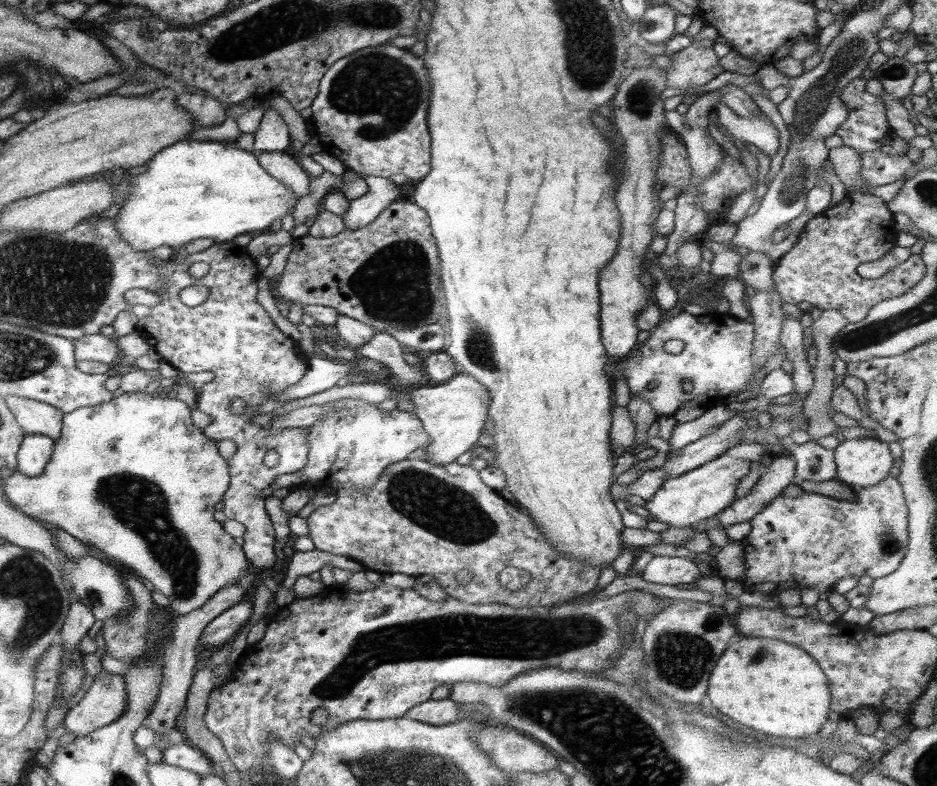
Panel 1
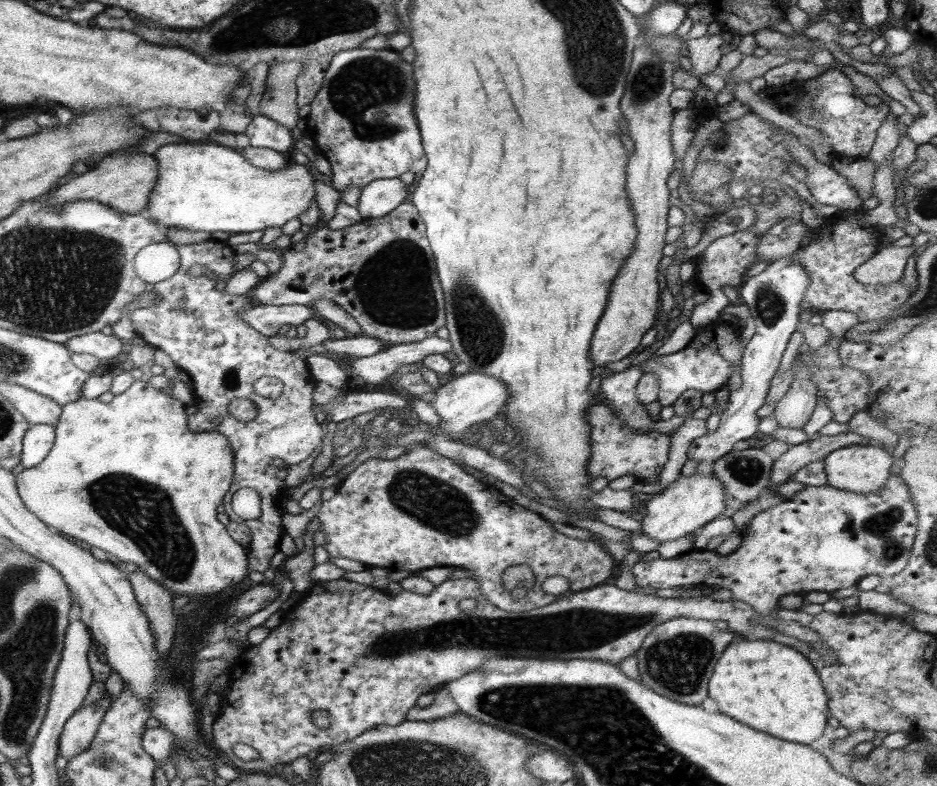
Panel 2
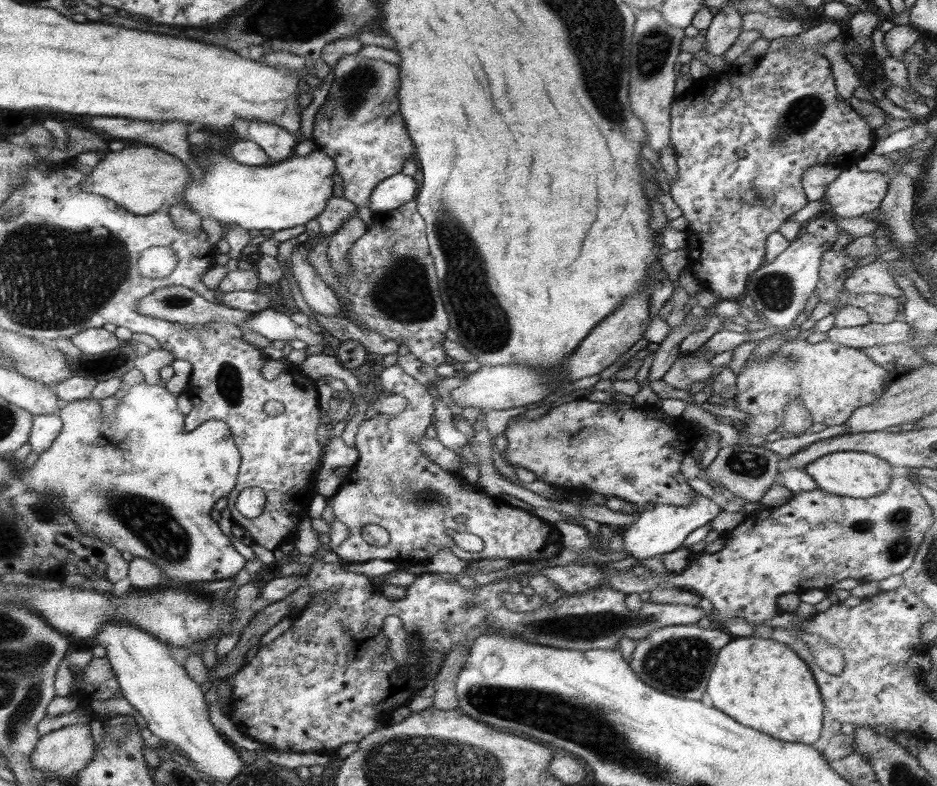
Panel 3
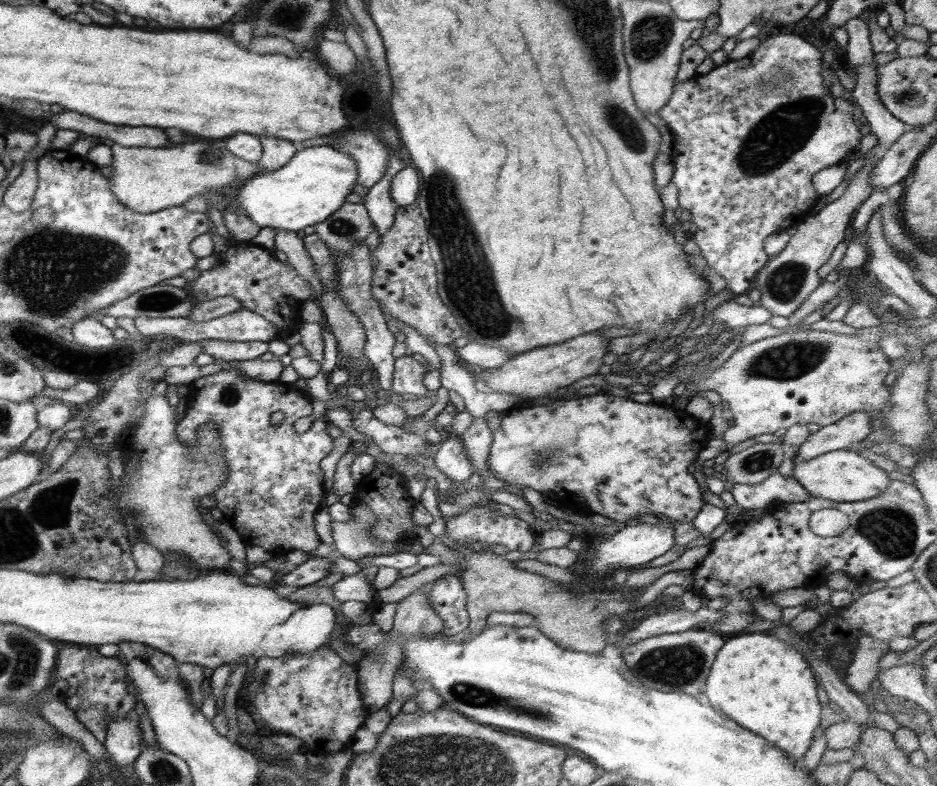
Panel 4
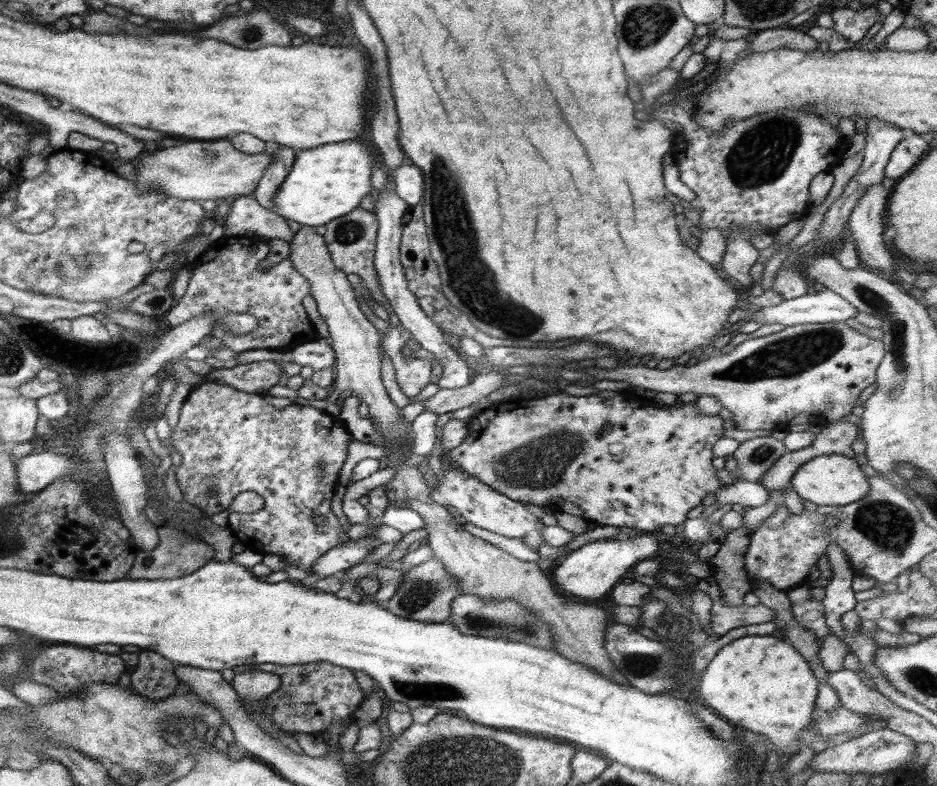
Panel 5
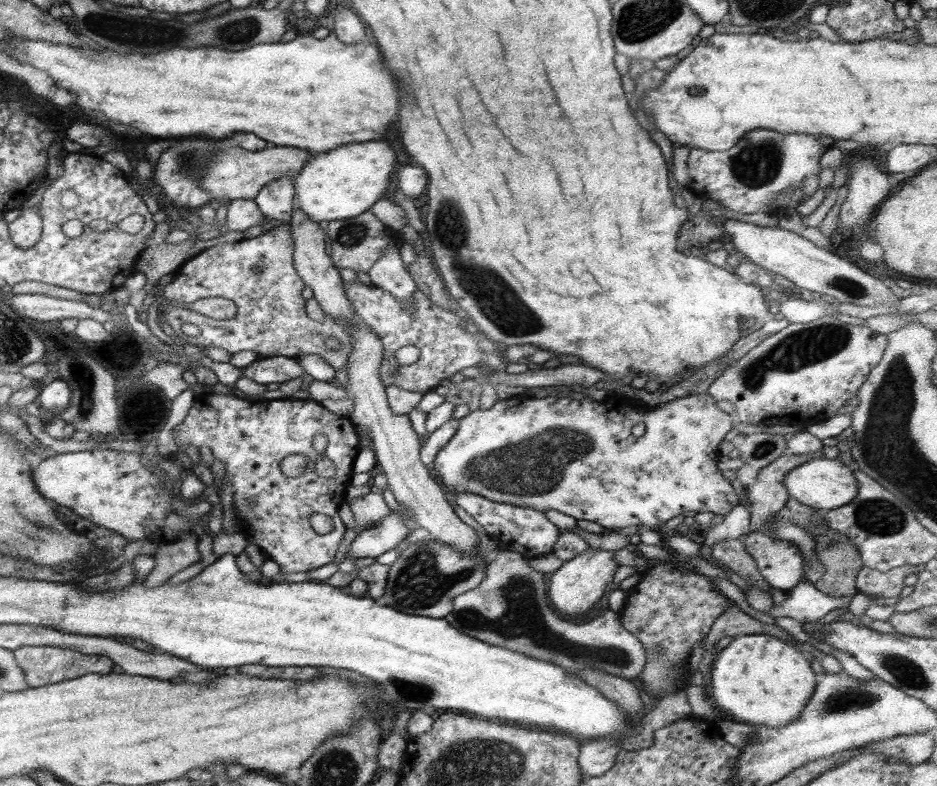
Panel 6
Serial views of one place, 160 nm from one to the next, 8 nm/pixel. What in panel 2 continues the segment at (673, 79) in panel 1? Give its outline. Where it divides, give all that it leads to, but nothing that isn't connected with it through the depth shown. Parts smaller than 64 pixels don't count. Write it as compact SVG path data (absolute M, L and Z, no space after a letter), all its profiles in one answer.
M723 31L717 34L708 34L696 39L687 38L689 59L692 63L692 76L701 79L703 74L710 74L718 66L723 53L722 45L726 44Z

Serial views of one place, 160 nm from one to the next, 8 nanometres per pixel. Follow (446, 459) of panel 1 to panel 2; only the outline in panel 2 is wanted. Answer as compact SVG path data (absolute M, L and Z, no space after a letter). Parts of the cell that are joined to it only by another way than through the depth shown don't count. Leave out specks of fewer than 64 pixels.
M468 372L457 375L440 389L434 390L434 401L432 406L441 418L439 428L448 432L455 441L466 439L466 442L474 441L476 438L469 431L474 424L490 423L499 416L510 399L510 392L498 378L487 374Z

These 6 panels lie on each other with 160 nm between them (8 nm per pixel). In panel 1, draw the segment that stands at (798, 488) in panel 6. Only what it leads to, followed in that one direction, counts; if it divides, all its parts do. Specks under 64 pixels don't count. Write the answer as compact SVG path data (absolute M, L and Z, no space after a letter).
M877 437L843 439L833 451L837 479L854 489L878 484L894 466L888 443Z

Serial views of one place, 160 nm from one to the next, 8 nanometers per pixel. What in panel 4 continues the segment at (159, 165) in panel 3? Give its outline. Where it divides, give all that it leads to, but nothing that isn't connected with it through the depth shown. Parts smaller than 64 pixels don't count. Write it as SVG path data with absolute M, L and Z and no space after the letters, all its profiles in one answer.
M220 140L178 148L124 148L116 143L110 148L113 152L110 165L114 167L114 175L109 178L112 192L122 204L142 214L183 206L192 196L219 190L236 180L246 182L259 172L257 163L238 158Z

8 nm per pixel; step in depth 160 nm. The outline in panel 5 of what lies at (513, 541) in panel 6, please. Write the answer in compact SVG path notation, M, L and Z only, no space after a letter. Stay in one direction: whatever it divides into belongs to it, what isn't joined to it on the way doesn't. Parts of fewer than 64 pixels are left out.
M442 456L444 475L439 485L431 492L431 499L439 505L454 506L459 512L463 522L472 522L478 528L506 536L506 538L522 538L525 546L537 550L542 544L540 528L544 526L541 519L530 513L521 502L516 502L480 482L477 478L460 470L459 466L452 464L447 457Z

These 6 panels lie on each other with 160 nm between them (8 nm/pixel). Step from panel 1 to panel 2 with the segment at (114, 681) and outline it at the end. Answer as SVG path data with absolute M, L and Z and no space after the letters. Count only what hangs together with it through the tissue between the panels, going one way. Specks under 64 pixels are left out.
M102 693L103 697L85 708L80 707L65 723L59 740L59 755L70 761L72 757L80 755L90 747L91 741L96 737L96 732L102 723L104 714L113 703L114 697L110 693Z

